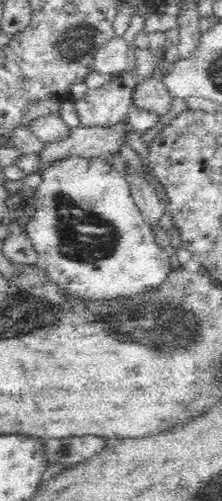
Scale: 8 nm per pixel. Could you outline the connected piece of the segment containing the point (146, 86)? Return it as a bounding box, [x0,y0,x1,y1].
[134,79,175,118]

